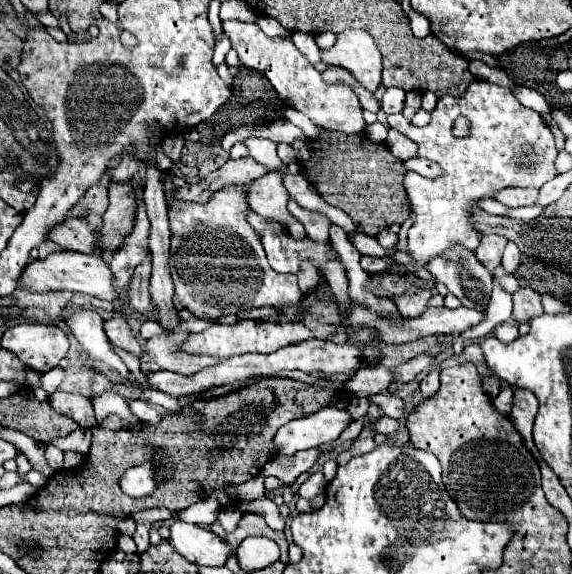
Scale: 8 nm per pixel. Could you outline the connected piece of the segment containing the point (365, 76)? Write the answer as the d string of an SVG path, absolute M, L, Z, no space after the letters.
M360 29L338 35L334 47L320 51L324 65L340 65L348 69L368 91L376 91L382 75L382 55L374 39Z

